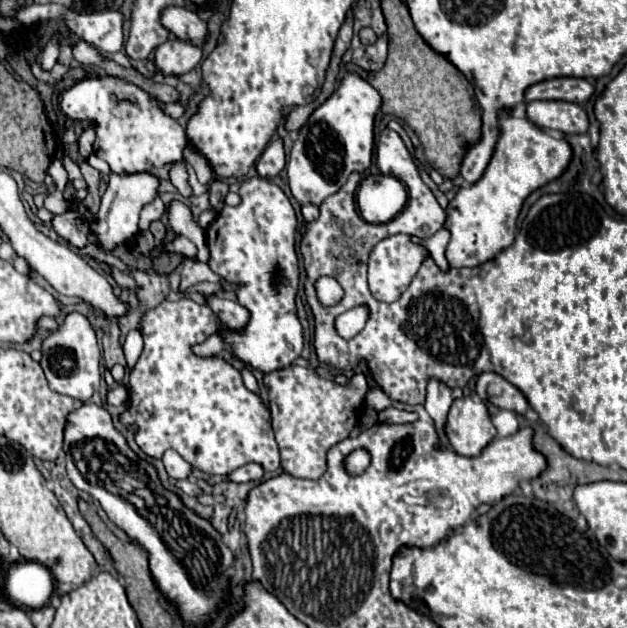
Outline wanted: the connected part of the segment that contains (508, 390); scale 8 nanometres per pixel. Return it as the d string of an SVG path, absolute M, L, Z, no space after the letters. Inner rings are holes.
M482 373L476 381L476 393L484 401L488 399L492 405L514 411L518 415L522 415L526 409L530 409L526 397L498 373Z

